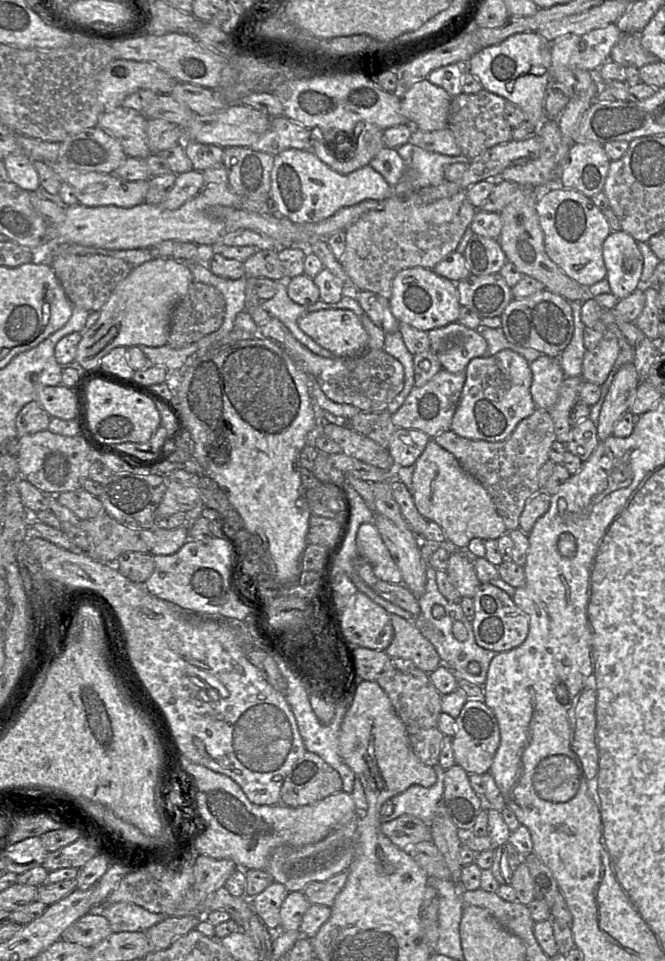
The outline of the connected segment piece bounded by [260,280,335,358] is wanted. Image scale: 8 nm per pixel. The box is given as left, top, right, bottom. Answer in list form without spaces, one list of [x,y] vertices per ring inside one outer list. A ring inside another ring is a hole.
[[[287,280],[275,282],[275,295],[271,299],[261,301],[260,307],[266,311],[270,317],[279,319],[297,341],[312,353],[325,358],[335,357],[330,351],[318,345],[299,328],[297,321],[300,317],[306,315],[306,306],[299,305],[290,299],[287,294]]]

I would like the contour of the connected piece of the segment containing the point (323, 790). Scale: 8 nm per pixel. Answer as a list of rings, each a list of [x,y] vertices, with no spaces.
[[[306,751],[281,787],[281,803],[288,807],[313,804],[342,791],[339,773],[319,755]]]

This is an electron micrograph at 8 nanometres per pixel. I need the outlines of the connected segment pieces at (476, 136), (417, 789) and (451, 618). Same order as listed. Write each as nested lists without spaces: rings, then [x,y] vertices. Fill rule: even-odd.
[[[484,88],[478,93],[460,93],[451,98],[448,128],[452,131],[462,155],[470,160],[487,149],[512,139],[512,127],[505,119],[506,100]]]
[[[439,764],[433,766],[437,775],[436,783],[431,787],[412,785],[404,792],[391,798],[394,811],[391,815],[381,816],[381,822],[392,821],[404,814],[412,815],[429,824],[442,803],[445,771]]]
[[[426,566],[426,589],[425,593],[418,597],[420,614],[415,616],[414,624],[422,635],[435,647],[441,658],[441,666],[450,670],[457,680],[463,678],[471,683],[483,686],[486,681],[490,663],[497,652],[484,649],[476,643],[472,623],[464,615],[460,603],[450,602],[440,593],[436,581],[436,571],[435,568]],[[435,605],[440,605],[445,609],[445,614],[441,619],[436,619],[432,615],[432,608]],[[456,621],[462,622],[467,629],[468,638],[465,641],[459,641],[453,635],[452,628]],[[473,661],[478,662],[480,665],[480,672],[477,675],[472,675],[468,671],[468,664]]]

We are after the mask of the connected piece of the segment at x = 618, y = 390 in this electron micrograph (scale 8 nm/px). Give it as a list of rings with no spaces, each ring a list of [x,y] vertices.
[[[632,362],[624,364],[618,370],[605,397],[596,425],[600,441],[613,435],[618,420],[630,410],[640,382]]]

